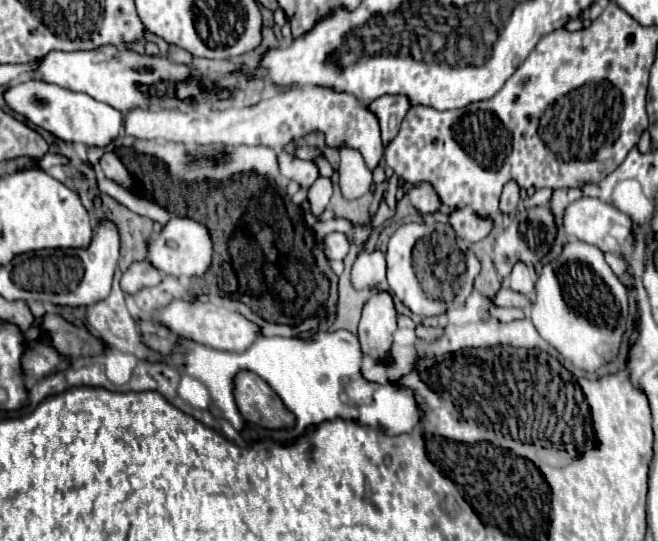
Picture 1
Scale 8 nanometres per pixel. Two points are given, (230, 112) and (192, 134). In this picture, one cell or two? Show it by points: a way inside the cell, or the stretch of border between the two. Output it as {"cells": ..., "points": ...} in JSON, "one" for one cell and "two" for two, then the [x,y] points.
{"cells":"one","points":[[211,129]]}

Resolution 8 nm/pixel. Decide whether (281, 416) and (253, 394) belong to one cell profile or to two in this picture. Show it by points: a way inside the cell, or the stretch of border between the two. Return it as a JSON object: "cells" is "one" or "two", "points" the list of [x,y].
{"cells":"one","points":[[269,400]]}

